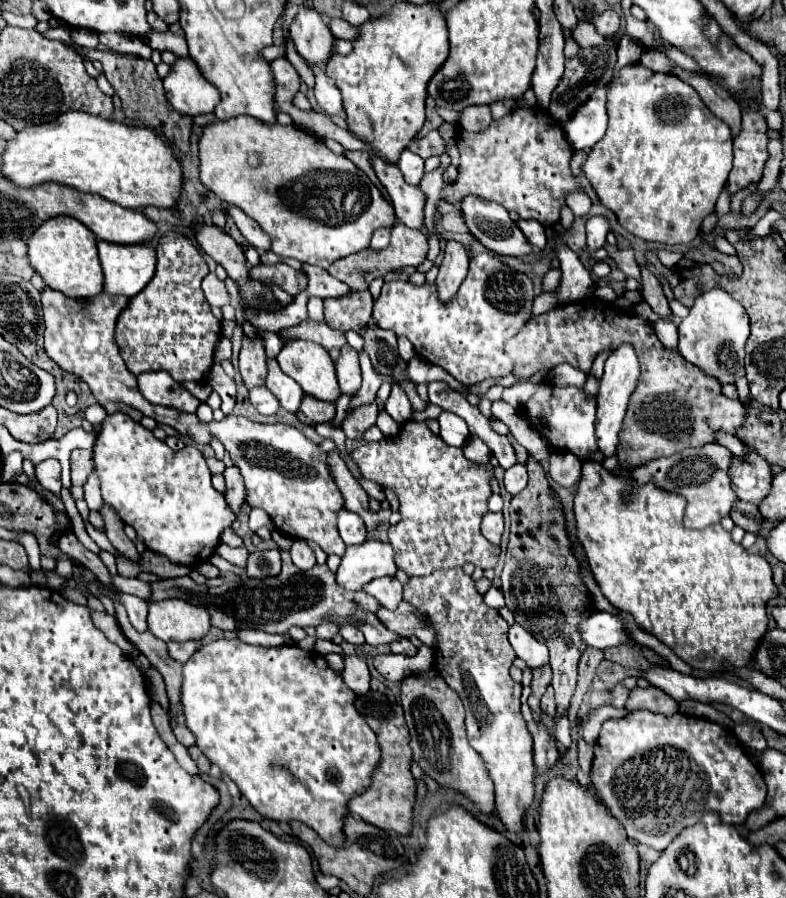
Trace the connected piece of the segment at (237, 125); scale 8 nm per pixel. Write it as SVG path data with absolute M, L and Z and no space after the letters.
M237 116L237 118L225 120L225 122L223 120L217 120L217 122L209 124L209 126L205 126L203 136L199 138L199 160L201 160L201 182L211 192L215 192L221 200L225 200L227 204L233 204L233 206L241 208L247 216L251 216L261 226L261 230L271 238L271 252L275 252L281 258L295 258L301 264L315 264L315 266L321 266L321 268L327 270L335 260L341 260L341 258L345 258L349 254L355 254L355 252L367 248L369 242L371 242L373 232L379 226L393 226L395 224L393 206L385 202L385 198L371 184L371 180L365 176L365 172L361 172L349 158L331 152L321 140L317 140L315 136L307 134L305 130L301 130L301 128L297 128L293 124L291 126L265 124L265 122L257 122L257 118L251 118L251 116Z

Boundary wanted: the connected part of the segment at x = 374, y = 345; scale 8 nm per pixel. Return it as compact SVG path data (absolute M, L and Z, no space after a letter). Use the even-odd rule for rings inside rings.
M367 326L363 334L363 350L369 354L373 368L381 374L391 374L397 380L405 380L405 362L397 352L397 338L391 330L381 330L377 326Z

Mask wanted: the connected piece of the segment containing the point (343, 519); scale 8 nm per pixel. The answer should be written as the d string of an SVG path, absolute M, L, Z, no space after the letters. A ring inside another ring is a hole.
M345 508L337 510L337 528L343 538L343 542L349 544L361 544L367 540L367 528L359 514L353 514Z

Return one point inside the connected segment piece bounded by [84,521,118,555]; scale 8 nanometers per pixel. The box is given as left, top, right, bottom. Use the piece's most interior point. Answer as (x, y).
(99, 538)

